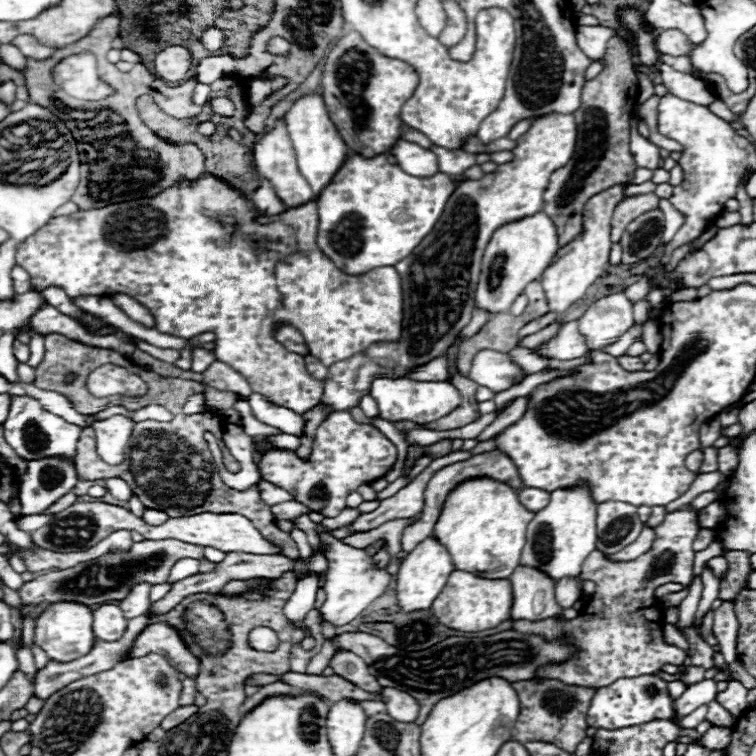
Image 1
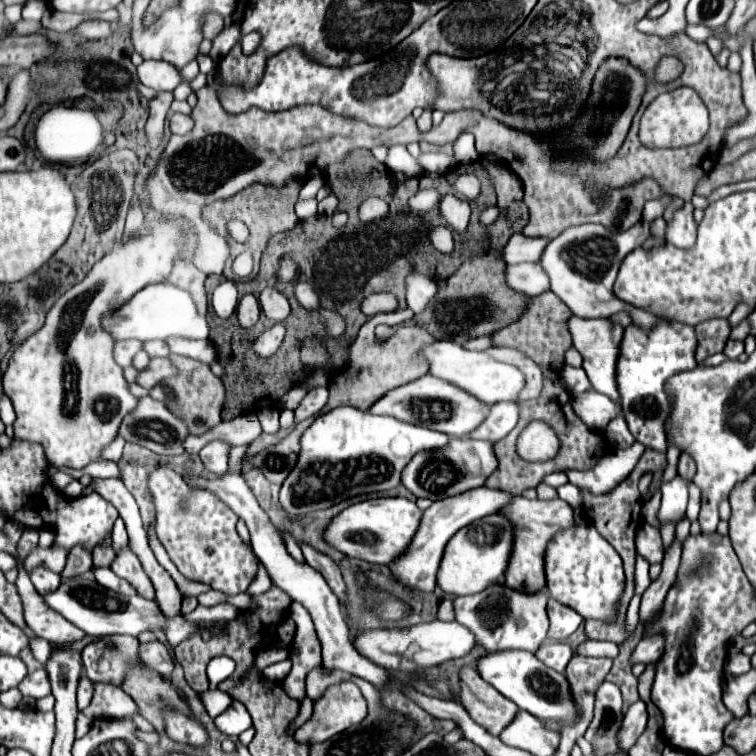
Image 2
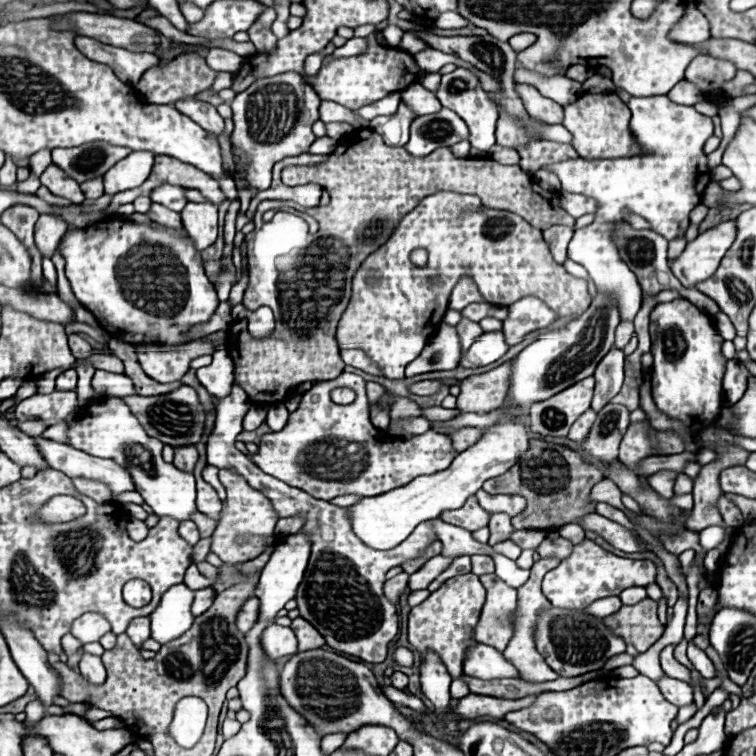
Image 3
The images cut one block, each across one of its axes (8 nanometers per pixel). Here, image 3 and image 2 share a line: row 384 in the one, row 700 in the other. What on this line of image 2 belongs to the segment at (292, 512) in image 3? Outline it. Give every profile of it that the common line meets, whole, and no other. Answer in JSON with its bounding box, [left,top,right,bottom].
[216,700,252,738]

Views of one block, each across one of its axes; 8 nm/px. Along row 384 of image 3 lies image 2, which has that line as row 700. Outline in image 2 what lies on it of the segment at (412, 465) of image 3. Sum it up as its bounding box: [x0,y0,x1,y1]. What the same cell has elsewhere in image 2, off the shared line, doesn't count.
[294,680,366,744]

